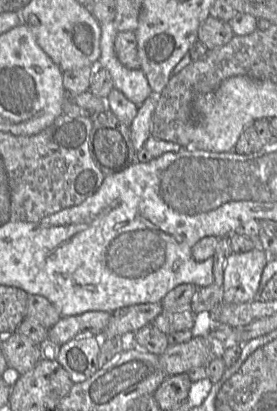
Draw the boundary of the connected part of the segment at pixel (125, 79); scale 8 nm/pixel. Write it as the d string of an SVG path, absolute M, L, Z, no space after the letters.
M113 22L101 23L101 55L98 67L105 69L112 77L114 89L121 91L137 107L151 95L152 89L140 70L125 67L117 58L114 41L119 32Z

